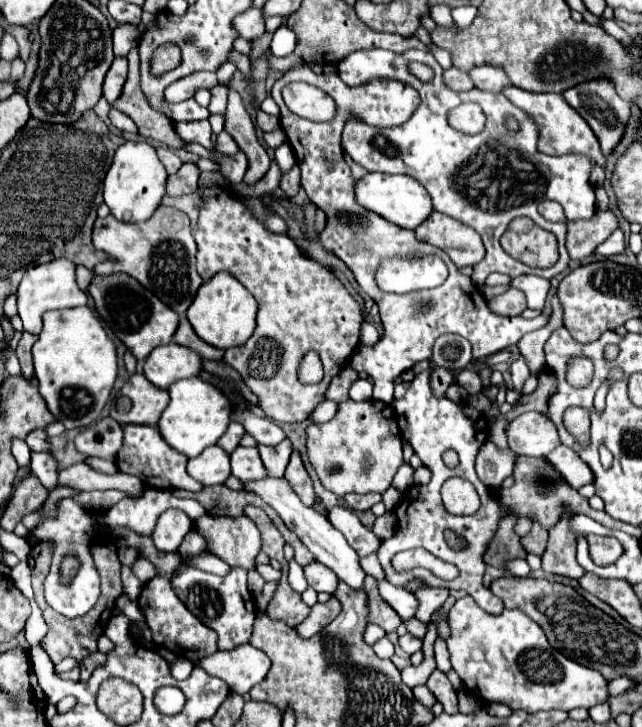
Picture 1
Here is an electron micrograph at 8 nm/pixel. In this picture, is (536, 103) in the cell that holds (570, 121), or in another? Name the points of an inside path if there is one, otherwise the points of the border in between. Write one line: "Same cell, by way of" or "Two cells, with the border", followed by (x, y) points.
Same cell, by way of (556, 115)

